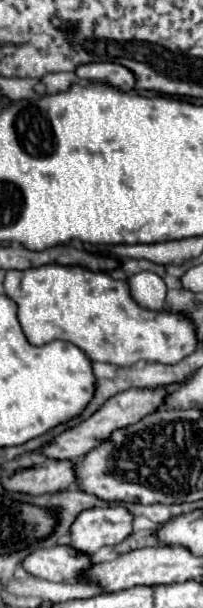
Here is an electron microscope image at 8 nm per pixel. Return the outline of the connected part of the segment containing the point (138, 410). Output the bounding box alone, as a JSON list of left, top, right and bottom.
[41,388,169,462]

